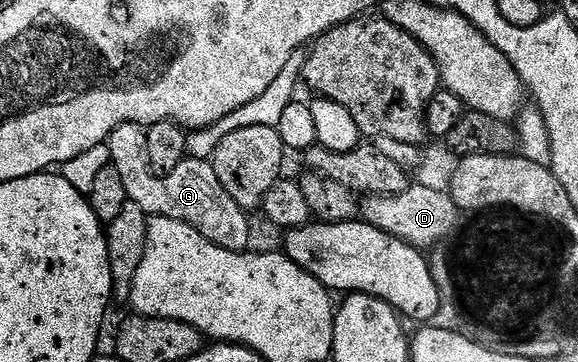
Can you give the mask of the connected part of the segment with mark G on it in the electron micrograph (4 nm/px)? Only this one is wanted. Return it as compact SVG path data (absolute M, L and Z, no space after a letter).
M123 122L121 126L114 128L114 132L108 137L106 145L110 164L114 168L118 168L119 176L126 188L128 200L138 204L138 208L142 208L144 214L153 218L169 218L190 224L198 233L206 236L206 240L218 244L218 248L244 252L251 247L248 246L252 242L252 226L248 223L249 215L237 204L234 196L230 196L230 192L226 192L222 188L222 180L218 180L218 176L214 176L211 161L203 162L202 160L188 158L174 172L156 174L150 168L148 131L145 127L133 122Z

